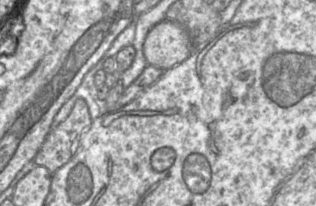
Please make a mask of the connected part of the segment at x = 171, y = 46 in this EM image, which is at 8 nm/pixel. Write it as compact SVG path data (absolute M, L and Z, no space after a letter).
M164 19L148 32L143 52L149 65L166 71L190 57L194 48L182 25Z

